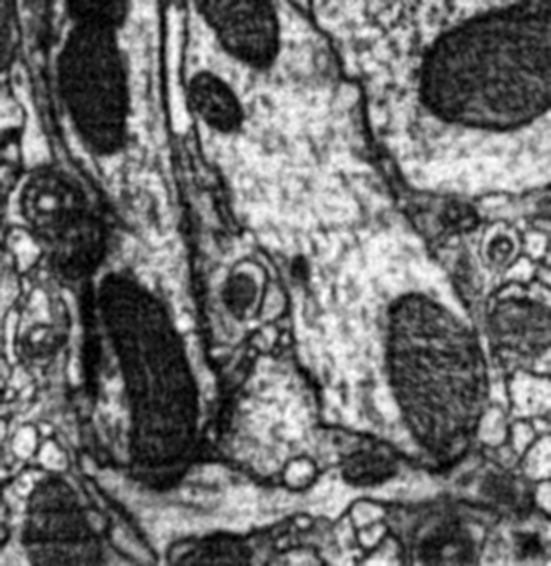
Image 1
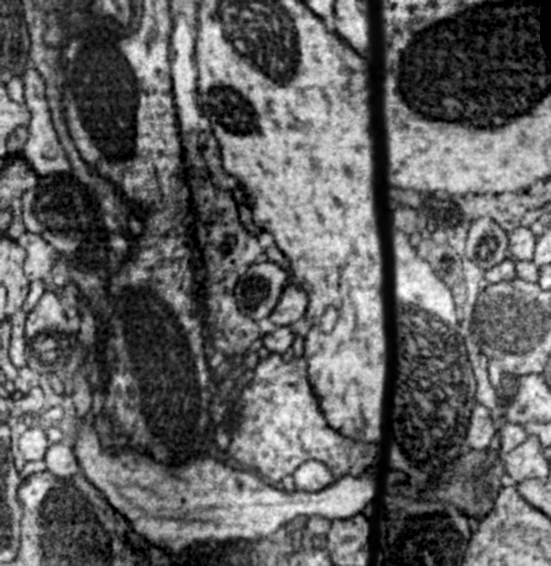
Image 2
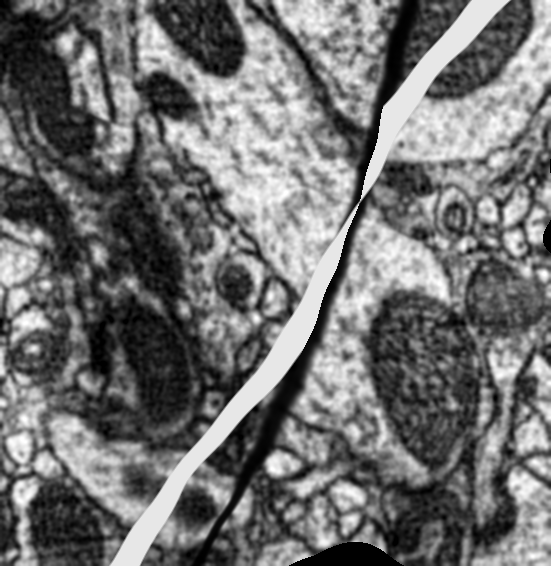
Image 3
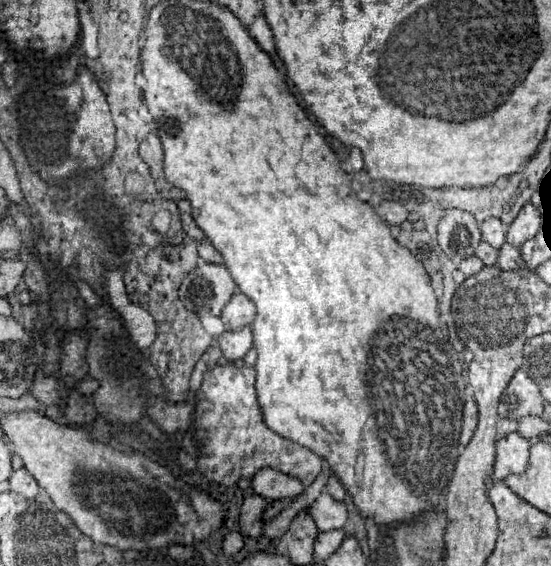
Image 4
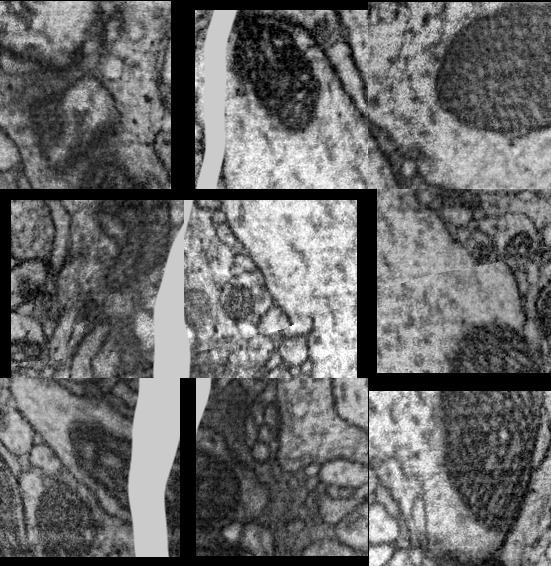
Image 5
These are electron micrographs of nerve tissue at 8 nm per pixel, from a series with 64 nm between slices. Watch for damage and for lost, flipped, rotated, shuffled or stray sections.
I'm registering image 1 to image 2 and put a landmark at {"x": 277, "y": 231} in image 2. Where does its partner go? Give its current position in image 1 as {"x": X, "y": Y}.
{"x": 258, "y": 230}

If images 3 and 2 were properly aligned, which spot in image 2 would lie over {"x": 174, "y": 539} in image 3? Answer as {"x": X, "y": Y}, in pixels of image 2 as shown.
{"x": 171, "y": 535}

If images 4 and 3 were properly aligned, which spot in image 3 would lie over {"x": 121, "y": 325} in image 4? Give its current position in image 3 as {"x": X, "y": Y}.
{"x": 157, "y": 316}

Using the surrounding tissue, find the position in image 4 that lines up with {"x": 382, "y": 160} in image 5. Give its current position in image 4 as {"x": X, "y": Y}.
{"x": 329, "y": 153}

